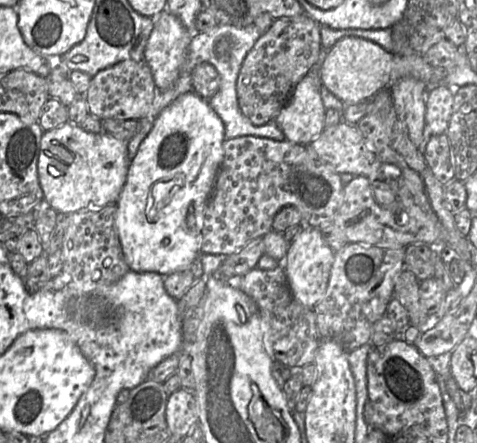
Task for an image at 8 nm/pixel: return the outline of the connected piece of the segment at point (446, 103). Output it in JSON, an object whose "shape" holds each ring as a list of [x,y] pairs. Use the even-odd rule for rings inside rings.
{"shape":[[[441,84],[432,91],[427,92],[426,86],[426,113],[425,122],[432,135],[445,134],[448,130],[450,119],[453,113],[454,91],[450,86]]]}

